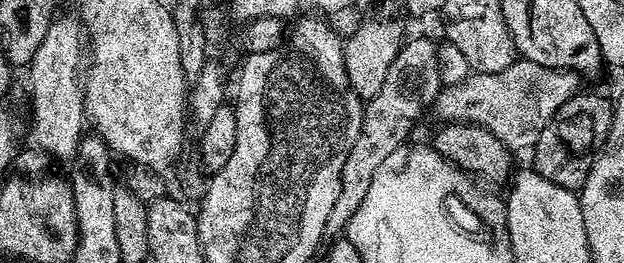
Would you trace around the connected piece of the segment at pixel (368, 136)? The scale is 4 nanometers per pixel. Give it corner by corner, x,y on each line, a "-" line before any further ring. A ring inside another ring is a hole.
424,36
405,39
400,45
394,62
390,62
390,74
386,74
386,82
382,82
382,90
374,94
374,98
366,101
362,130
358,134
358,142
350,146
350,154
346,154
346,166
342,166
338,202
334,202
334,210
330,210
330,218
326,218
325,237
336,238
347,229
354,210
366,198
370,191
370,182
374,182
374,170
386,162
389,154
394,154
409,139
416,119
423,114
424,108
431,109
436,96
442,87
438,70
437,41
427,40

